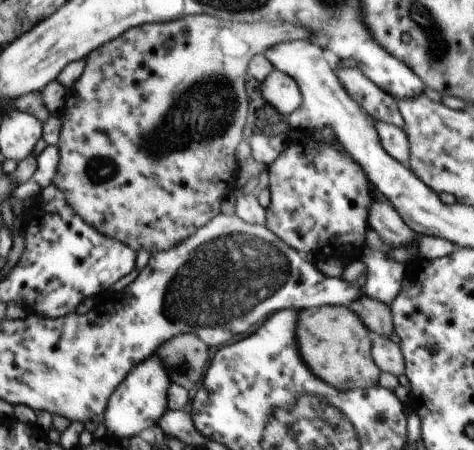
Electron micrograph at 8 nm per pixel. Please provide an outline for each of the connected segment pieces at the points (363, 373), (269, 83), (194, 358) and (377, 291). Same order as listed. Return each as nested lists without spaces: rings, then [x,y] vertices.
[[[318,306],[300,310],[296,343],[299,356],[314,376],[338,391],[366,389],[379,383],[381,371],[372,361],[370,331],[349,307]]]
[[[274,69],[262,84],[262,96],[285,118],[295,112],[302,103],[296,82],[277,69]]]
[[[187,333],[164,342],[155,354],[170,382],[189,391],[208,368],[212,351],[200,338]]]
[[[366,244],[363,246],[360,261],[365,265],[368,277],[362,292],[389,306],[400,293],[405,266],[393,260],[388,252],[382,253]]]

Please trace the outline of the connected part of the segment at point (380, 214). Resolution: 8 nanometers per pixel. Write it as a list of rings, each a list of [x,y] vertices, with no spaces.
[[[375,199],[369,205],[367,222],[388,246],[405,247],[416,239],[416,234],[402,221],[398,212],[386,202]]]

